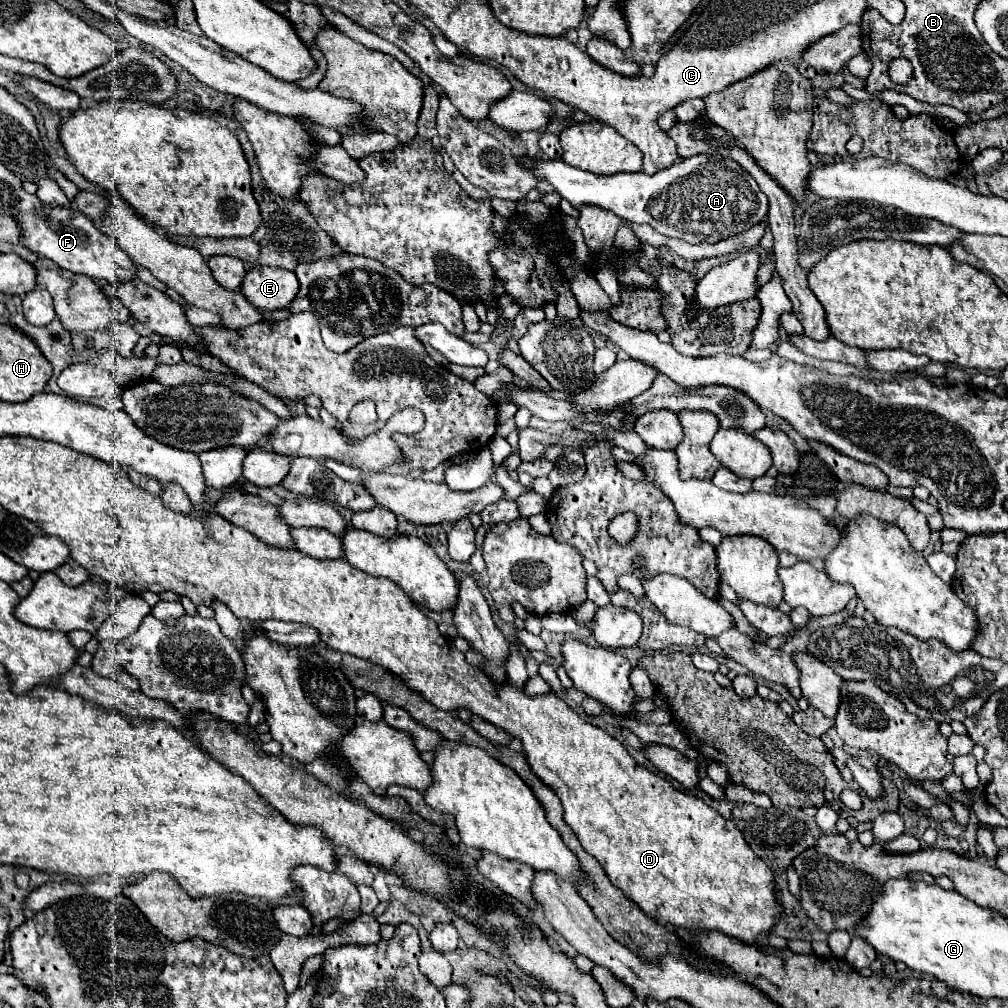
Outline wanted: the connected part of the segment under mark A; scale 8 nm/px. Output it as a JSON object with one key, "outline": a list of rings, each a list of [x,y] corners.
{"outline":[[[718,152],[680,158],[670,168],[652,176],[644,172],[598,176],[568,166],[562,160],[536,160],[530,156],[522,156],[518,160],[528,168],[528,172],[532,172],[532,176],[536,176],[538,184],[552,184],[552,188],[574,208],[580,204],[600,206],[616,212],[616,216],[628,222],[650,224],[666,238],[678,238],[688,244],[726,240],[764,222],[768,216],[768,198],[754,178],[732,158],[720,156]]]}

